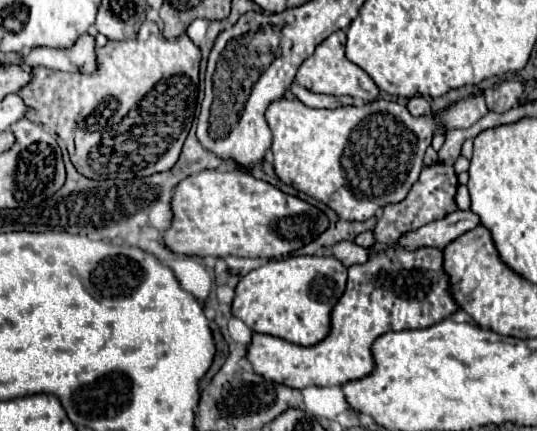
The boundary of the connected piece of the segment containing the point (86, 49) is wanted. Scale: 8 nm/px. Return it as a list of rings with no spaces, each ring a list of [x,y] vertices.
[[[83,34],[75,42],[71,50],[55,50],[55,48],[35,48],[23,56],[25,64],[45,66],[51,70],[63,70],[63,72],[83,72],[93,74],[97,72],[97,56],[95,56],[95,36]]]

